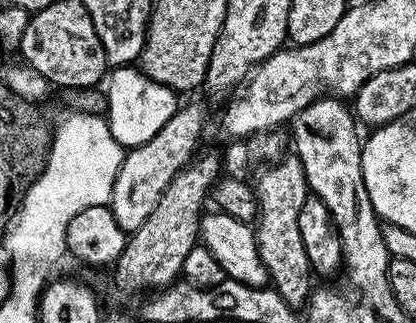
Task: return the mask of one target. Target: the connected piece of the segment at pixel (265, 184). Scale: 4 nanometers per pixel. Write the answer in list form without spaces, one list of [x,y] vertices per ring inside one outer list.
[[[295,155],[281,156],[279,161],[261,169],[264,170],[261,171],[260,178],[254,181],[258,210],[258,216],[254,222],[254,232],[258,255],[262,255],[262,263],[268,272],[271,288],[275,289],[278,295],[282,295],[282,299],[288,305],[303,307],[308,304],[314,288],[312,264],[306,255],[306,247],[302,243],[302,231],[298,231],[298,211],[302,211],[302,203],[306,203],[306,199],[310,195],[308,180],[304,178],[304,168],[300,158]]]

